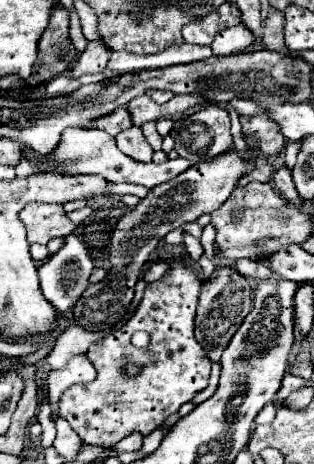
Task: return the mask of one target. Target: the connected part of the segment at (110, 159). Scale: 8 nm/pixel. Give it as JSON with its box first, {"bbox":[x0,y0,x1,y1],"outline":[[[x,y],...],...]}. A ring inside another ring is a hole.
{"bbox":[39,128,191,190],"outline":[[[67,128],[61,136],[59,146],[55,148],[53,154],[43,156],[39,162],[43,168],[59,170],[63,174],[99,174],[109,182],[133,182],[133,184],[143,184],[150,190],[155,186],[167,182],[175,176],[179,176],[191,166],[189,160],[185,158],[175,158],[167,160],[162,164],[139,164],[125,154],[115,144],[115,138],[107,132],[101,130],[83,130],[83,128]]]}

